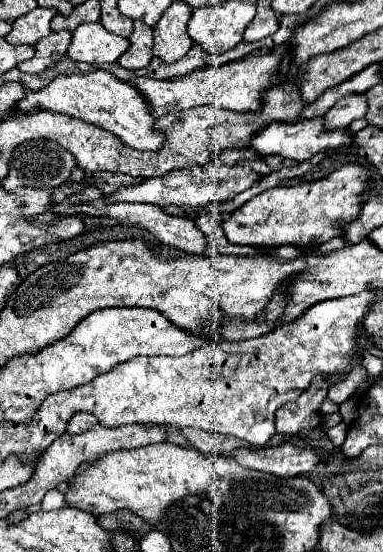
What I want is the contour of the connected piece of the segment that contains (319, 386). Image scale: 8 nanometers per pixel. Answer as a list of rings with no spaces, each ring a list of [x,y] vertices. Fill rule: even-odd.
[[[316,376],[298,400],[280,406],[276,410],[276,430],[284,436],[294,436],[304,428],[310,428],[314,424],[314,410],[318,410],[326,398],[326,388],[328,380]]]

